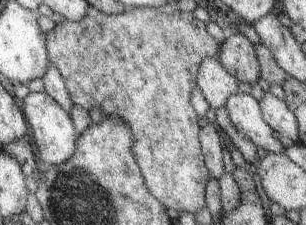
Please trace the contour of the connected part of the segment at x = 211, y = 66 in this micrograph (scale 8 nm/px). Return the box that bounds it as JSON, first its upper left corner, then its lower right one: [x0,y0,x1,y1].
[195,52,251,109]

